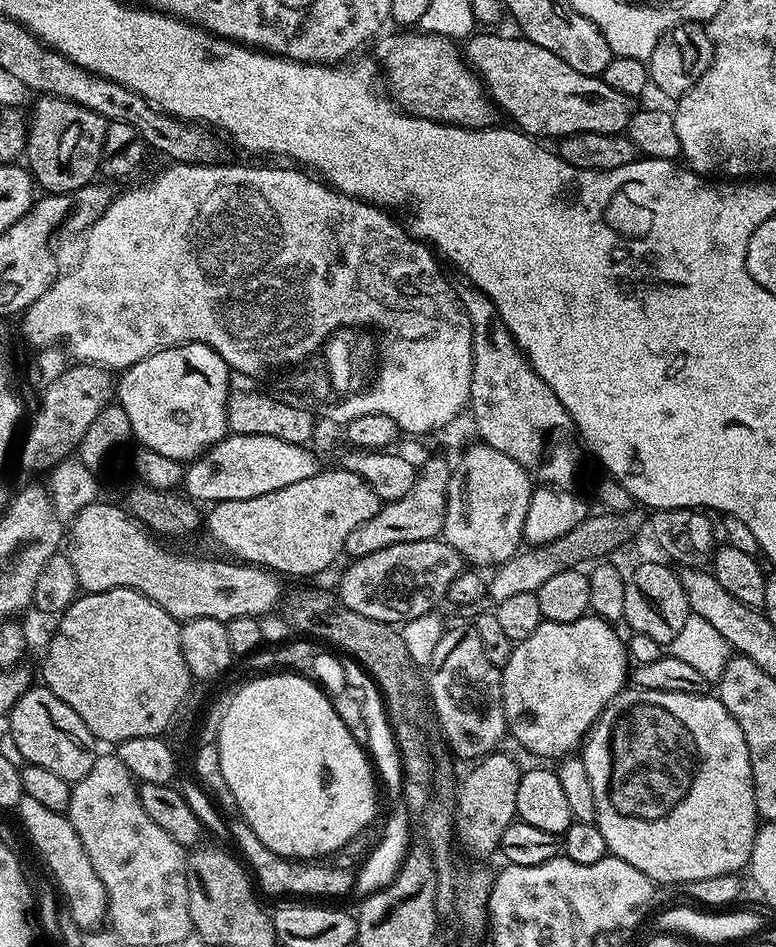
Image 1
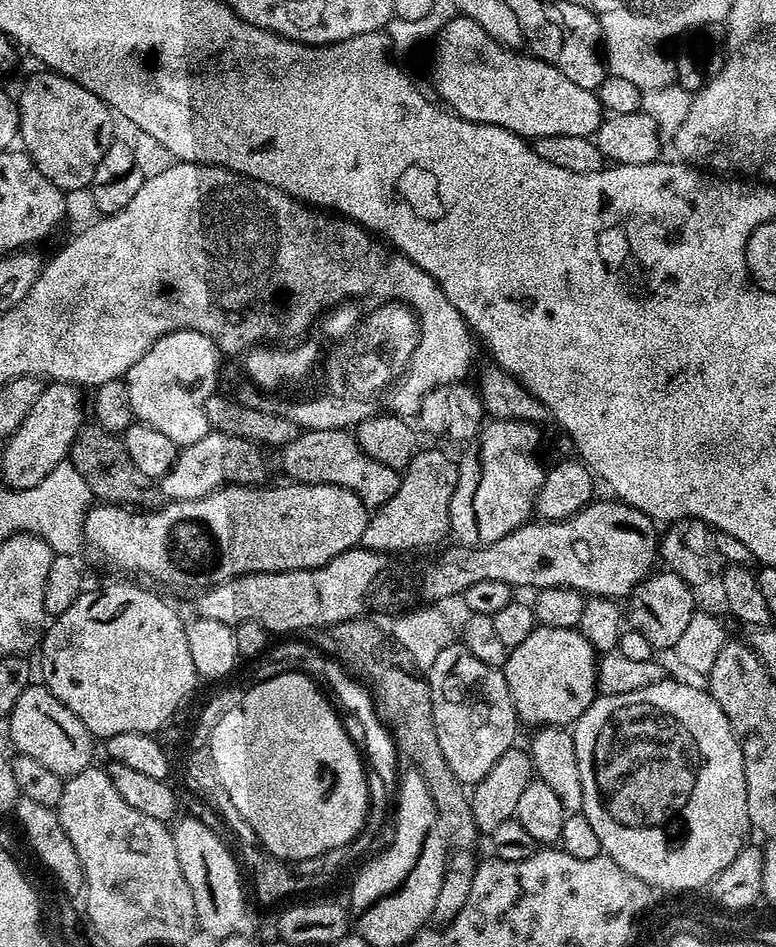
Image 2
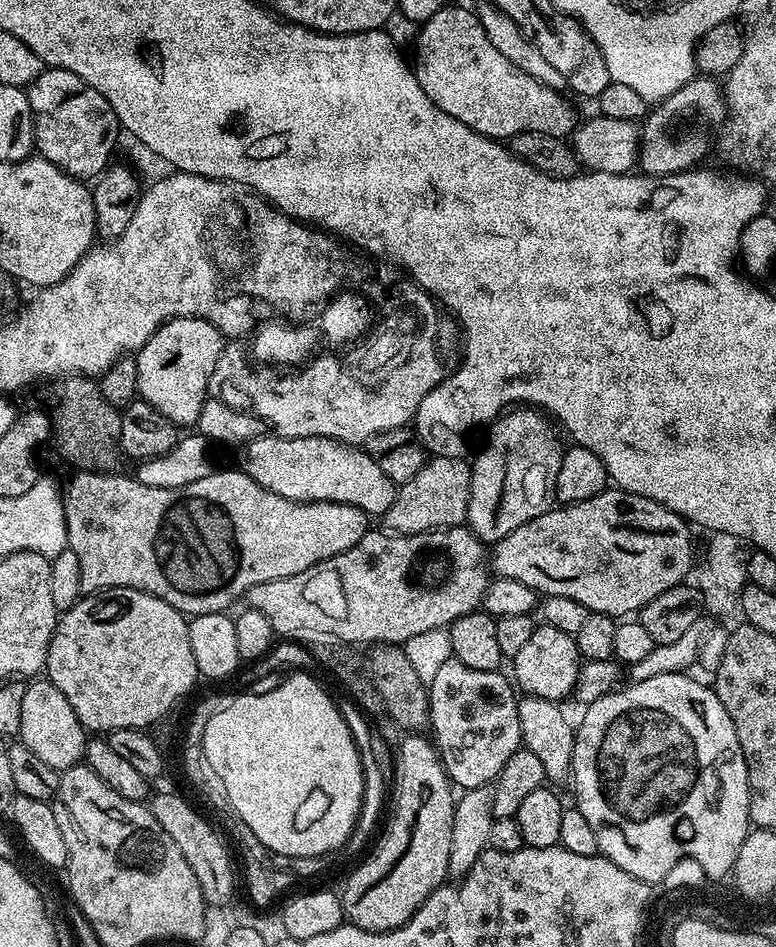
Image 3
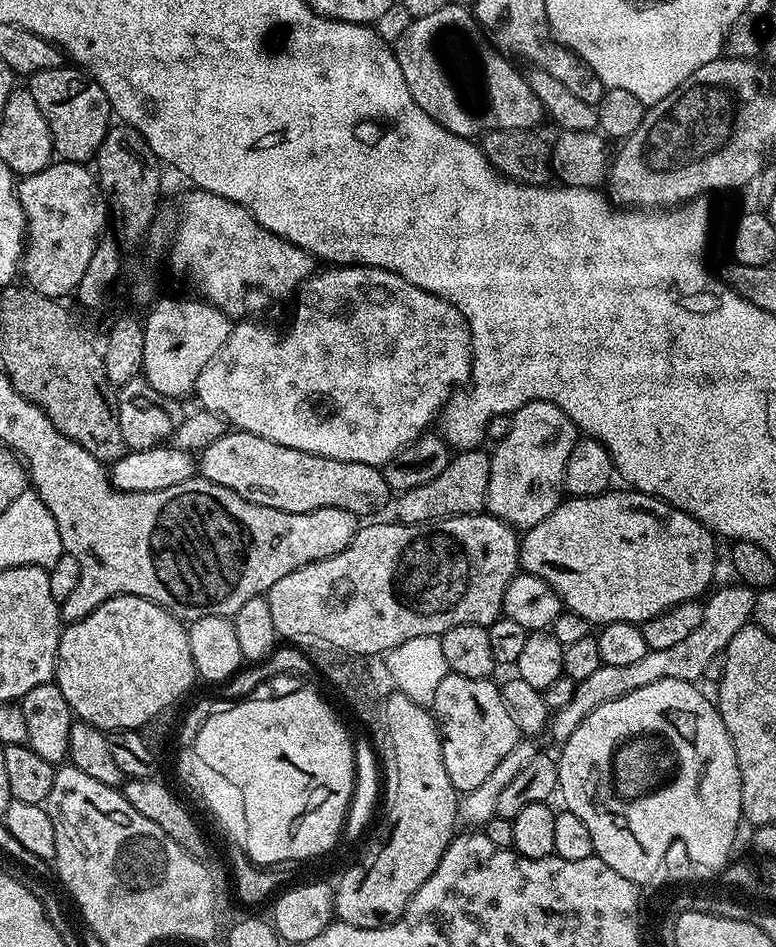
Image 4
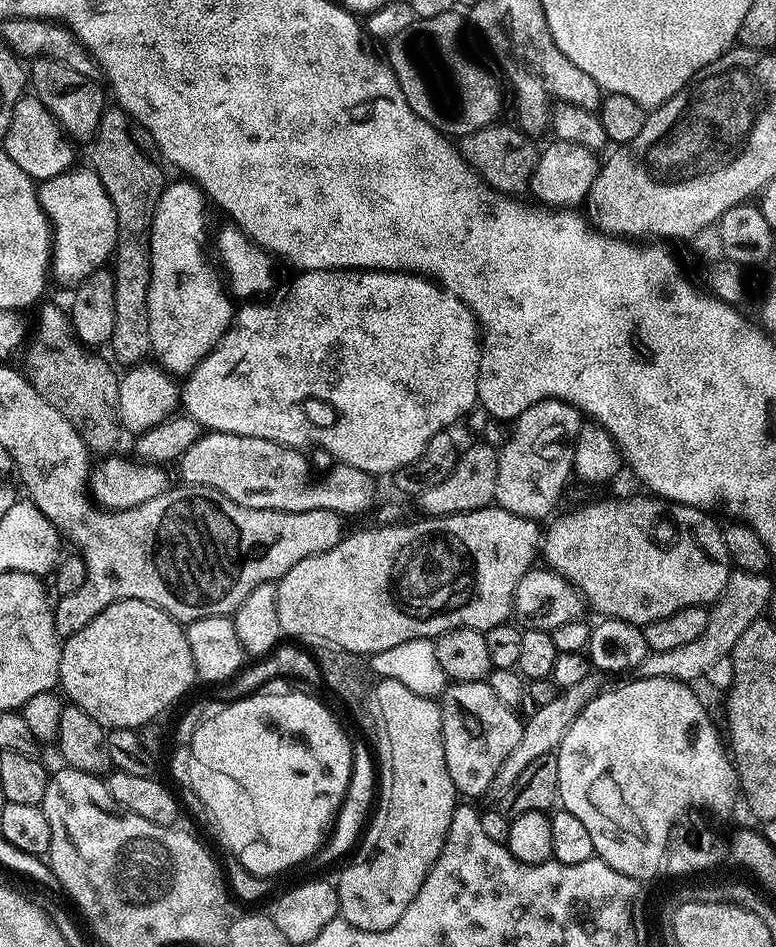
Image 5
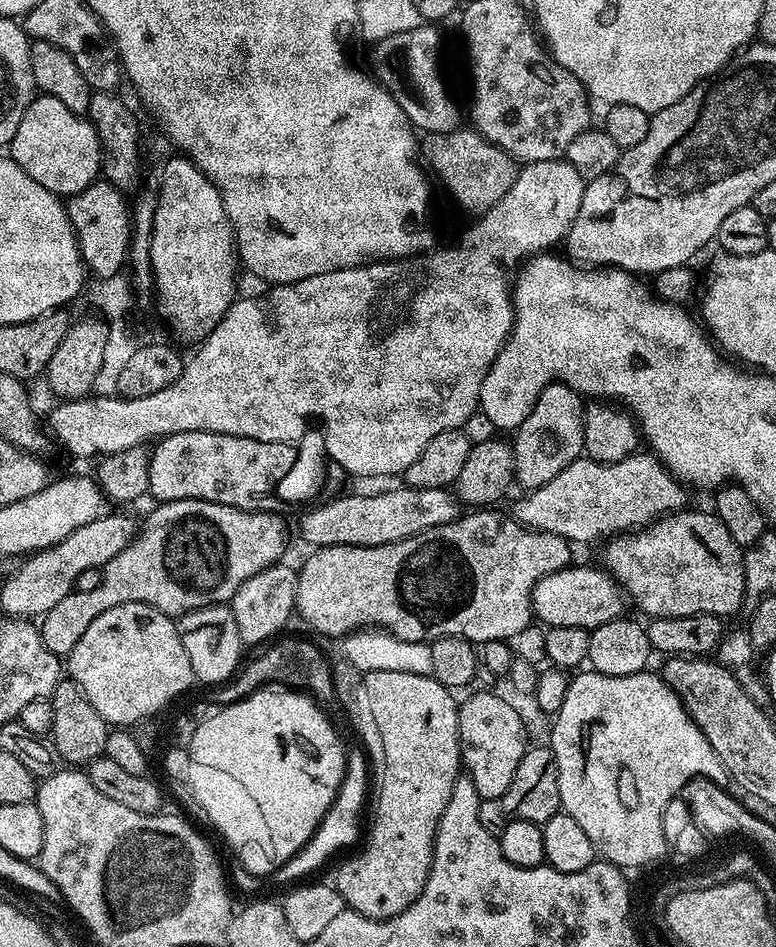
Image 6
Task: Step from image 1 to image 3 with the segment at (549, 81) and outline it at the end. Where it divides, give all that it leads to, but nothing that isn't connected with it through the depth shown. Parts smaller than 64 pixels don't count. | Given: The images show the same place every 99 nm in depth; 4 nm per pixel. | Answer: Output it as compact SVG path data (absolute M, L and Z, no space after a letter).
M471 7L439 8L419 25L414 37L414 71L422 90L446 114L470 130L501 142L519 132L571 137L578 127L576 112L564 94L536 81L494 50Z

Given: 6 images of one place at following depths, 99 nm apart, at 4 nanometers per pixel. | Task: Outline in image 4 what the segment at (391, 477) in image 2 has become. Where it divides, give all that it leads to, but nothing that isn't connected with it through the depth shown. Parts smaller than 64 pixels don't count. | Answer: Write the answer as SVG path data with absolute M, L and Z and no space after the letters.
M228 430L218 442L210 442L198 456L198 472L203 479L214 482L218 486L226 486L226 490L234 490L246 502L254 502L258 506L270 506L274 510L287 512L309 512L319 508L341 508L350 510L357 518L368 518L384 503L390 500L390 489L383 471L374 465L363 465L362 462L336 461L334 458L322 457L302 450L294 450L290 446L278 446L278 442L270 442L258 434L250 434L239 430Z

